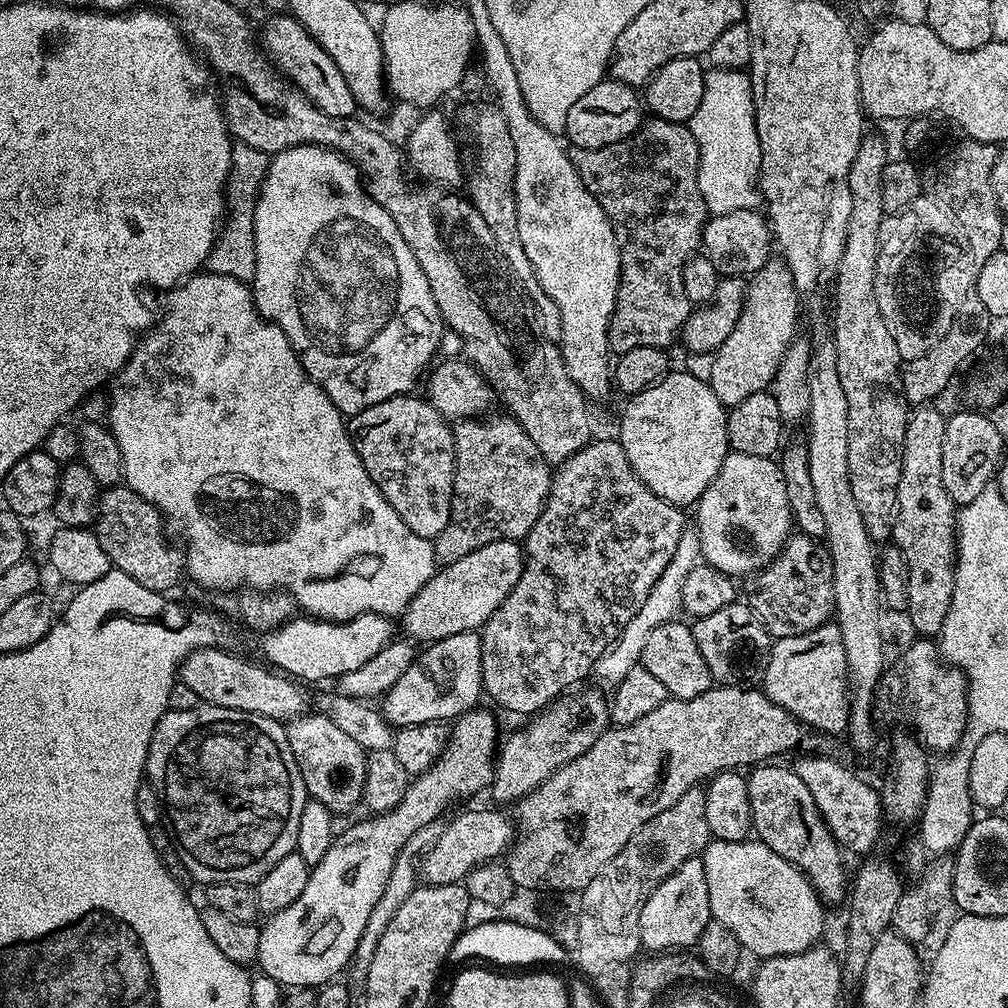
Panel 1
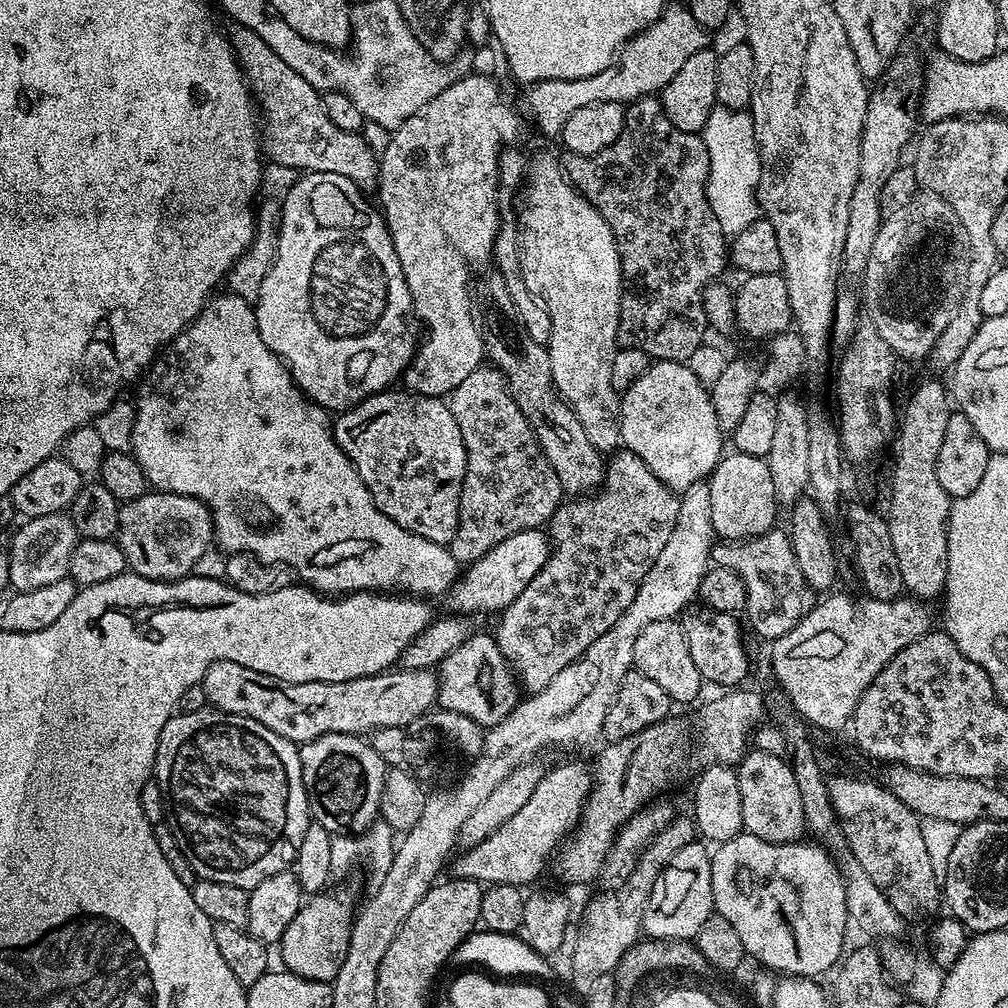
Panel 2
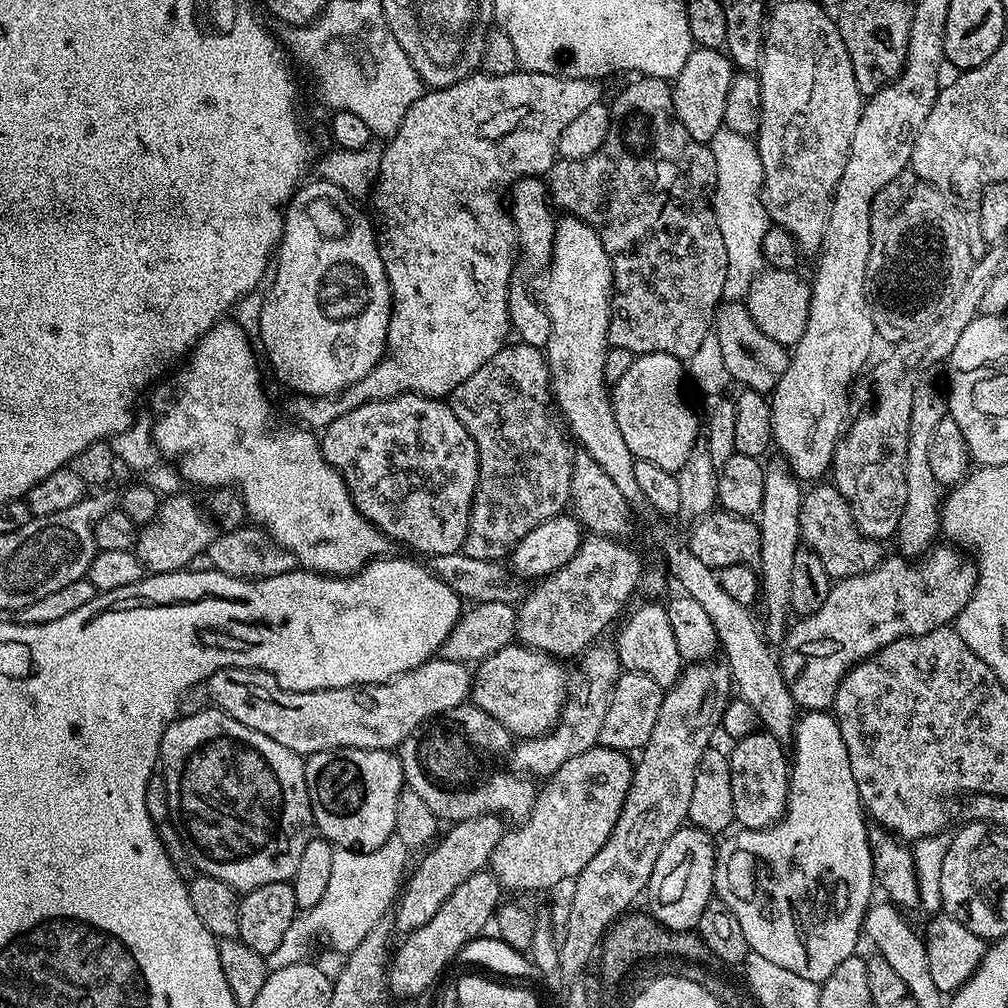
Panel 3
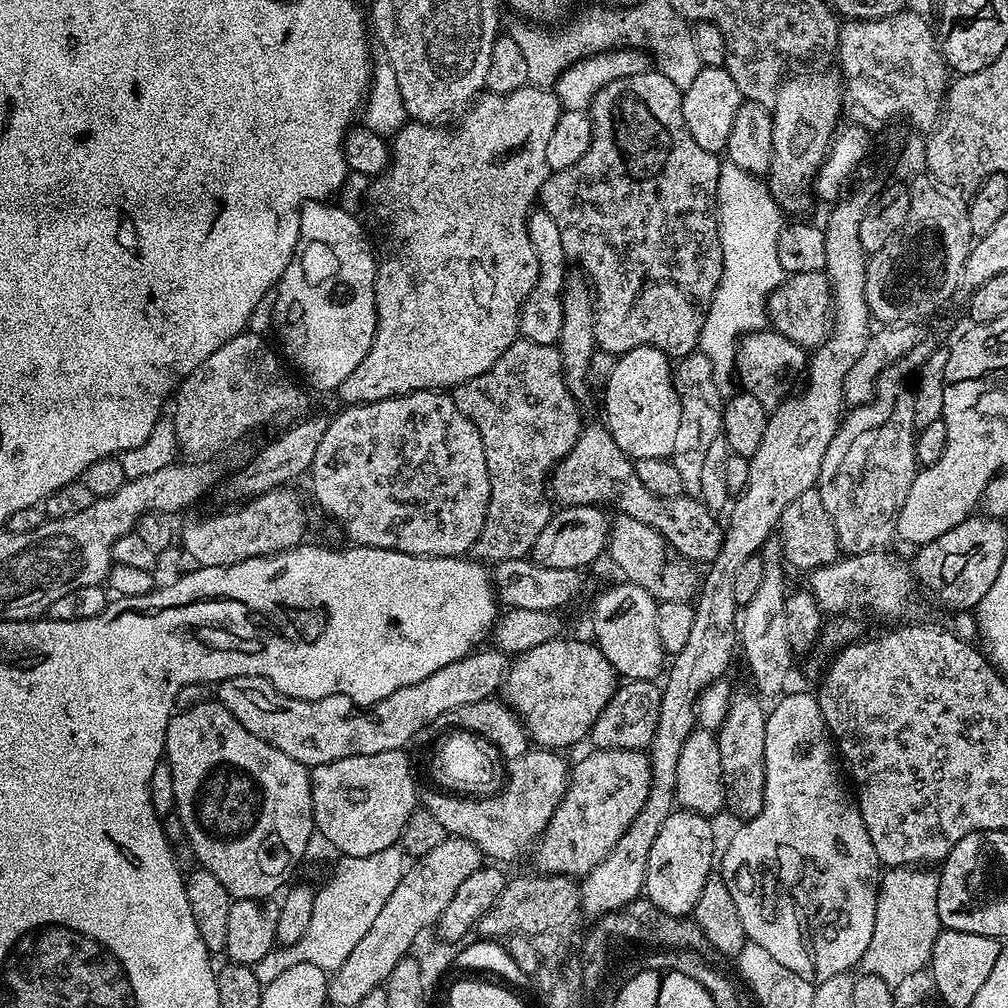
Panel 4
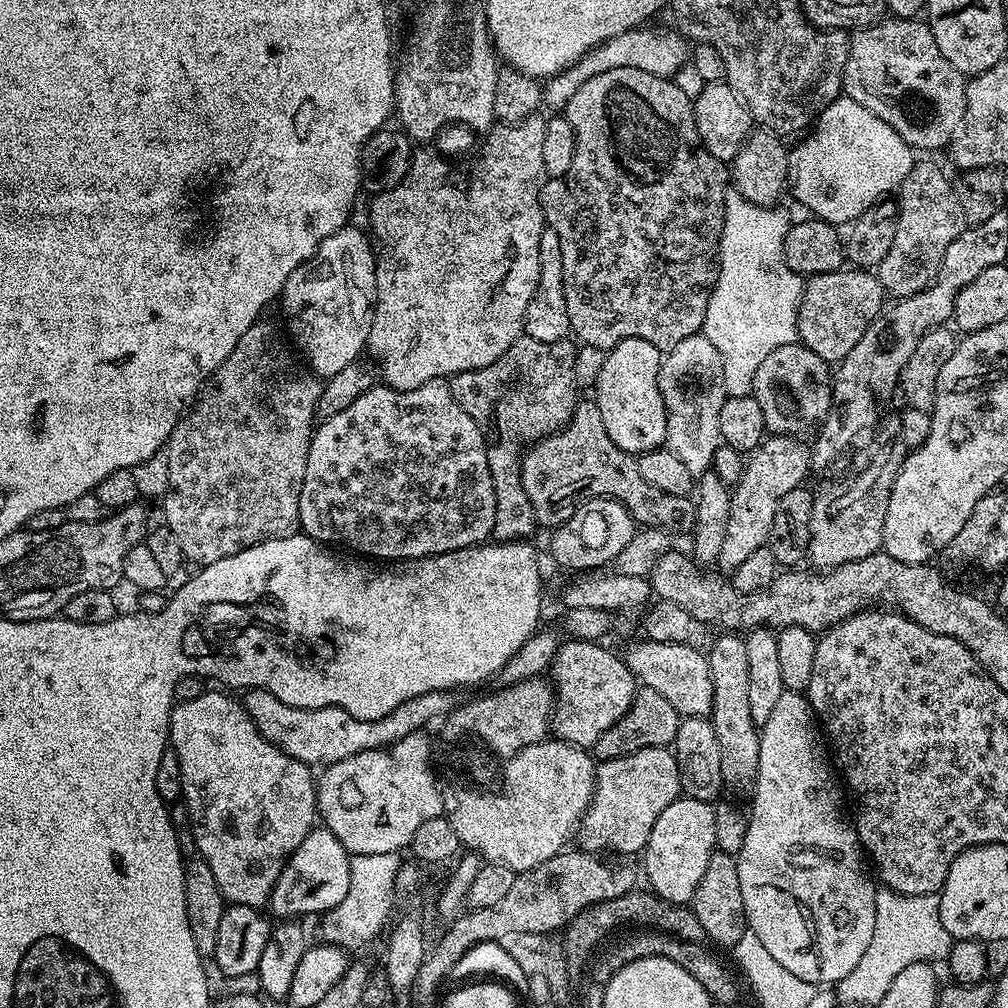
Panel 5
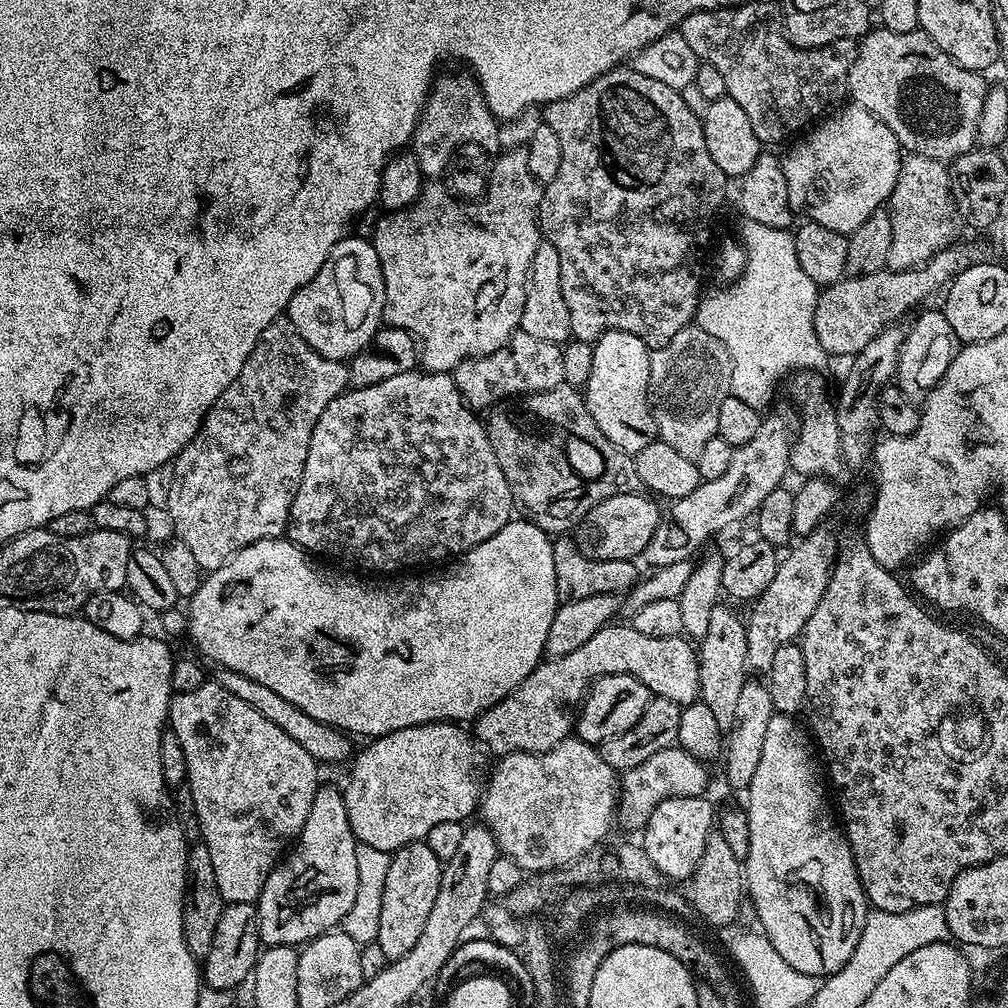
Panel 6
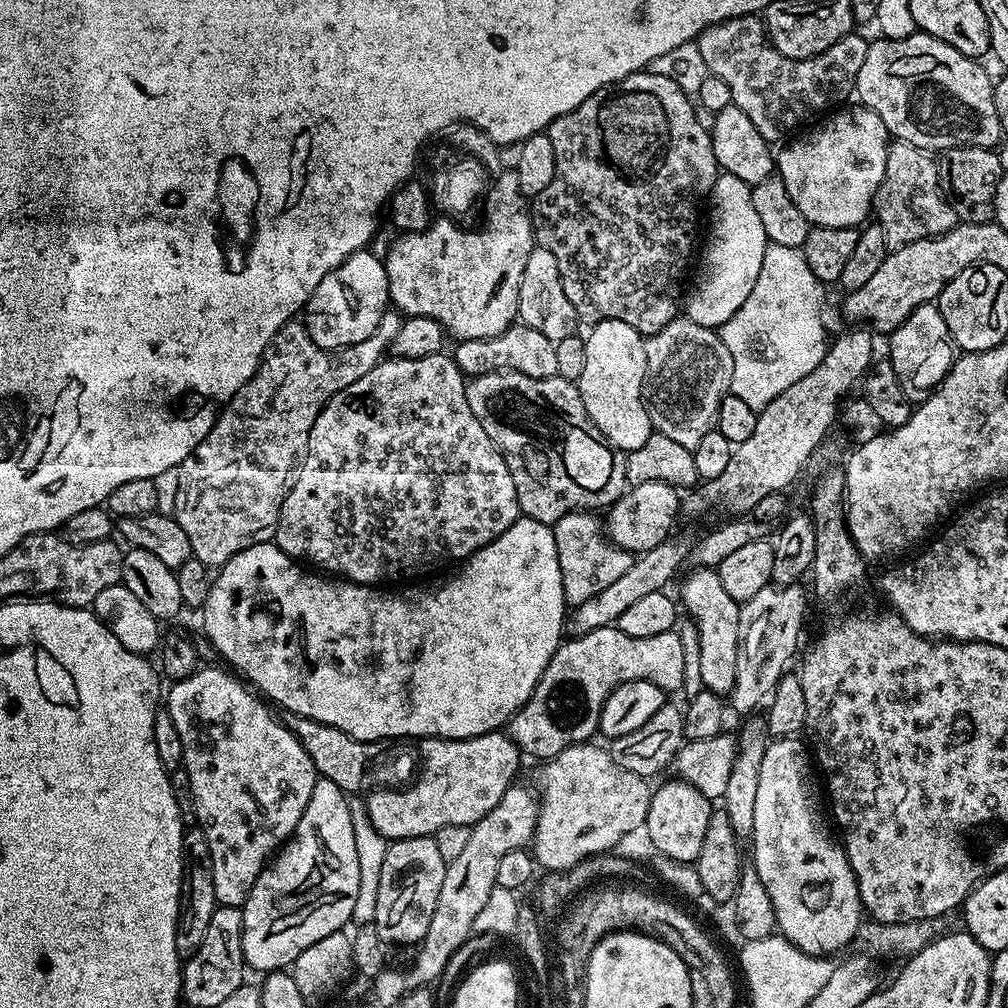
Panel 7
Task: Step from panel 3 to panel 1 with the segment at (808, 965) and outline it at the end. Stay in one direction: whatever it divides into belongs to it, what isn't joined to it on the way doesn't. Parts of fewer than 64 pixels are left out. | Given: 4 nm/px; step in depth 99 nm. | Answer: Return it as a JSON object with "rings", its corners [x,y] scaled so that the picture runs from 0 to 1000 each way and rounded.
{"rings":[[[749,831],[720,835],[703,832],[696,852],[700,863],[700,883],[704,883],[704,903],[706,912],[711,913],[728,931],[732,931],[735,941],[739,945],[747,944],[750,950],[764,948],[783,948],[799,944],[801,940],[811,939],[814,936],[813,928],[817,925],[817,904],[819,898],[808,879],[798,870],[796,863],[780,851],[768,847],[764,839],[755,837]]]}

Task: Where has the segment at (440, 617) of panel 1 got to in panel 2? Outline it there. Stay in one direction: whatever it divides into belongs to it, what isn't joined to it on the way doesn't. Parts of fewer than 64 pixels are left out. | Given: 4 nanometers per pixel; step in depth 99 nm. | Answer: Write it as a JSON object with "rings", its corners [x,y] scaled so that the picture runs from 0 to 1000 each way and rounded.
{"rings":[[[527,524],[518,526],[502,538],[494,538],[490,546],[478,550],[469,560],[463,561],[459,564],[457,571],[452,578],[444,584],[442,596],[449,608],[452,609],[469,609],[468,607],[489,607],[495,609],[500,606],[522,581],[526,581],[526,573],[542,562],[544,550],[546,547],[546,537],[537,525]]]}

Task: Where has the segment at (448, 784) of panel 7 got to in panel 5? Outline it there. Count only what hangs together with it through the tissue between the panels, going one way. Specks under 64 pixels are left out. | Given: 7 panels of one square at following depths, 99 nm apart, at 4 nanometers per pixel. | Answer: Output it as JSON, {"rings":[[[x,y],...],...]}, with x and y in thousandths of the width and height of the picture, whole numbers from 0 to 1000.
{"rings":[[[421,724],[403,728],[403,732],[381,742],[356,746],[320,763],[321,771],[316,771],[313,779],[315,810],[320,820],[329,824],[349,849],[387,847],[404,842],[419,815],[441,809],[442,790],[435,777],[435,766],[431,761],[431,734],[425,728]]]}

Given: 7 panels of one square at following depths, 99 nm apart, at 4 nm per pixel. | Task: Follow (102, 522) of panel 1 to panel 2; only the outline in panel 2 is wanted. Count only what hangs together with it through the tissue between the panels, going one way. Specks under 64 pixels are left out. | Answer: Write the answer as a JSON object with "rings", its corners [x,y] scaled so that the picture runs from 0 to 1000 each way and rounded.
{"rings":[[[148,486],[142,488],[137,494],[132,496],[122,497],[118,501],[119,509],[117,510],[117,526],[113,533],[116,540],[118,540],[121,550],[123,551],[123,559],[134,570],[141,573],[149,573],[150,575],[180,575],[183,571],[191,570],[194,559],[201,554],[206,548],[206,543],[211,543],[212,529],[210,526],[210,509],[207,508],[206,503],[200,498],[196,498],[194,494],[188,494],[185,490],[173,490],[172,488],[161,488],[158,486]]]}

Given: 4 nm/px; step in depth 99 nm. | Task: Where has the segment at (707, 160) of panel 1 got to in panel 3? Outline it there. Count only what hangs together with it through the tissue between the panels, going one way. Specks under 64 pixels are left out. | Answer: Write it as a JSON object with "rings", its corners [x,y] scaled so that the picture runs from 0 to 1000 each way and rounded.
{"rings":[[[714,127],[712,133],[708,133],[704,146],[710,166],[710,188],[706,191],[706,207],[712,216],[712,228],[716,228],[716,240],[720,240],[720,256],[722,257],[718,298],[734,300],[741,295],[748,276],[760,266],[757,245],[764,219],[758,197],[754,195],[754,190],[758,188],[758,166],[754,151],[750,148],[749,138],[736,133],[728,133],[728,129],[723,127]]]}

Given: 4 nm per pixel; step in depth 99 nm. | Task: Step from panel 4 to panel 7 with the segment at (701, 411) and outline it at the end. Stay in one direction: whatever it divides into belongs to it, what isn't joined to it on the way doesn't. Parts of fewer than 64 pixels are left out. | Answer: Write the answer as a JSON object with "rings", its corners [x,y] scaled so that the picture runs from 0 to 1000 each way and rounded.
{"rings":[[[682,315],[666,317],[657,327],[639,338],[641,347],[641,371],[639,372],[639,396],[643,403],[645,419],[650,428],[661,431],[661,435],[669,435],[676,442],[690,444],[692,438],[708,428],[712,419],[712,403],[716,403],[716,395],[724,386],[724,375],[728,371],[728,355],[724,355],[724,347],[720,347],[720,339],[716,339],[713,328],[709,325],[692,323],[692,319]]]}

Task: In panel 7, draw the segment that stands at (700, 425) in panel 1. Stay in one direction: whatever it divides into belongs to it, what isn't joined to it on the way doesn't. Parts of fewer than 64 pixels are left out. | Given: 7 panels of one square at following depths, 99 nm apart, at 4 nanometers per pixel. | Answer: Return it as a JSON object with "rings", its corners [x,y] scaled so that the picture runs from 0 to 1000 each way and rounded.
{"rings":[[[612,317],[588,321],[579,333],[581,360],[573,378],[575,394],[589,423],[608,445],[619,450],[633,446],[649,428],[639,396],[639,338],[640,334],[629,323]]]}

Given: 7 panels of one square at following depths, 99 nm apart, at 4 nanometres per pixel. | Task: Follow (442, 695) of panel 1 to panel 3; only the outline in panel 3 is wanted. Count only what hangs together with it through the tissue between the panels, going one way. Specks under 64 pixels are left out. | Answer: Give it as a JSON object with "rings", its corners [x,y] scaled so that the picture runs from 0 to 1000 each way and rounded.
{"rings":[[[515,637],[503,639],[498,645],[486,649],[481,655],[471,660],[468,672],[467,697],[473,698],[486,712],[492,714],[493,719],[516,734],[525,734],[531,730],[540,730],[551,722],[556,715],[556,706],[560,703],[560,696],[565,686],[565,671],[559,663],[557,656],[551,651],[544,651],[529,643],[521,643]]]}

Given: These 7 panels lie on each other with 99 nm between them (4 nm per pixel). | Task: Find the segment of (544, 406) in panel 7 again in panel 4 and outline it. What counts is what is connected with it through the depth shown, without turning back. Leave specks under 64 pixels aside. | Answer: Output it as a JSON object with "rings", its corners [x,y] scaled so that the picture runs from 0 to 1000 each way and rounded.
{"rings":[[[576,424],[573,438],[569,438],[569,442],[565,446],[565,450],[559,452],[551,464],[546,469],[546,492],[553,501],[563,502],[565,500],[589,500],[597,502],[609,500],[614,509],[629,514],[633,518],[641,518],[641,522],[645,522],[653,530],[657,530],[657,534],[675,552],[684,558],[689,558],[691,561],[698,562],[706,557],[714,548],[714,543],[718,538],[719,521],[712,517],[711,509],[698,501],[697,496],[685,491],[677,492],[654,492],[645,486],[641,486],[641,482],[637,482],[637,474],[633,467],[632,461],[626,452],[621,451],[613,442],[613,438],[609,438],[609,435],[603,429],[602,424],[595,425]]]}

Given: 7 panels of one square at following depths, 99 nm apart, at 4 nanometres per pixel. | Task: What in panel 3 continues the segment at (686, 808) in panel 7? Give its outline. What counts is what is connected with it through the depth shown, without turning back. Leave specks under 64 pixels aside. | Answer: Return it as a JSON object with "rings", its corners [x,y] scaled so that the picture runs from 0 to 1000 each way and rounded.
{"rings":[[[689,819],[674,821],[657,839],[653,855],[649,855],[649,867],[641,882],[642,904],[657,919],[665,923],[682,925],[689,922],[696,911],[696,903],[708,892],[706,872],[710,866],[712,837],[707,826]]]}

